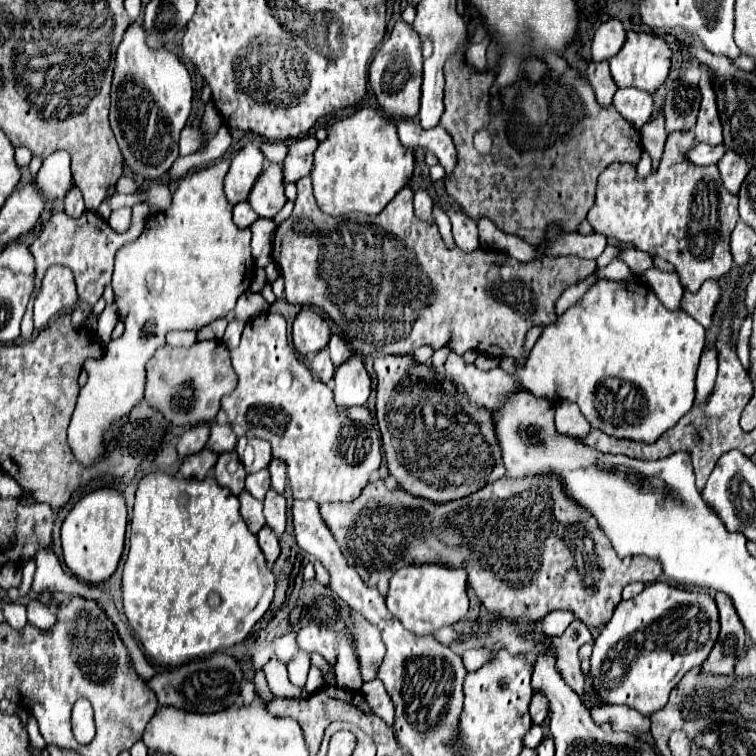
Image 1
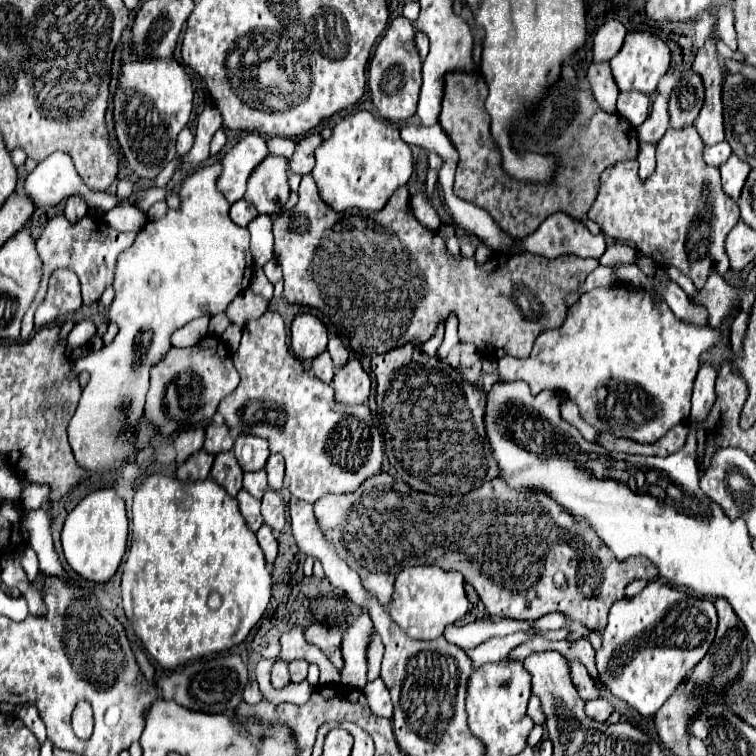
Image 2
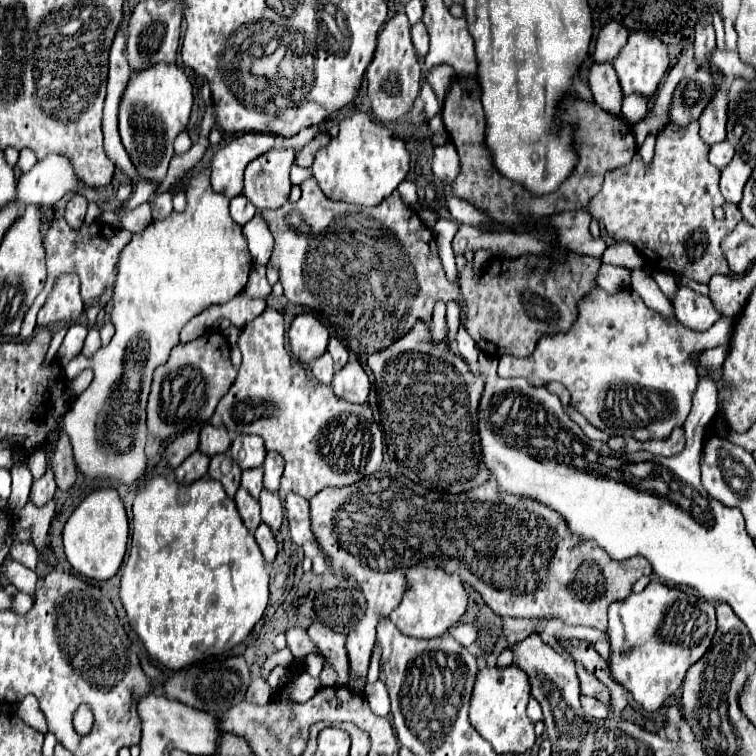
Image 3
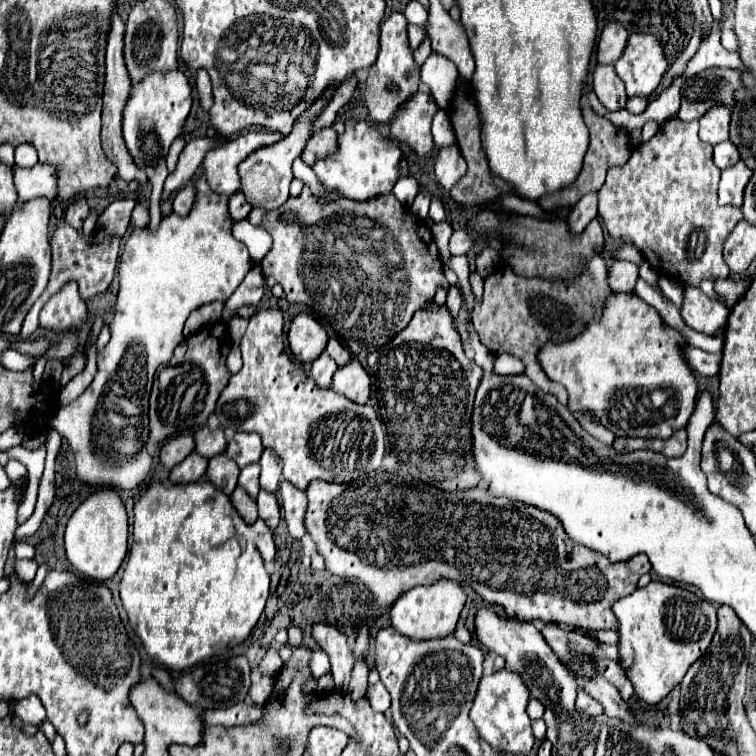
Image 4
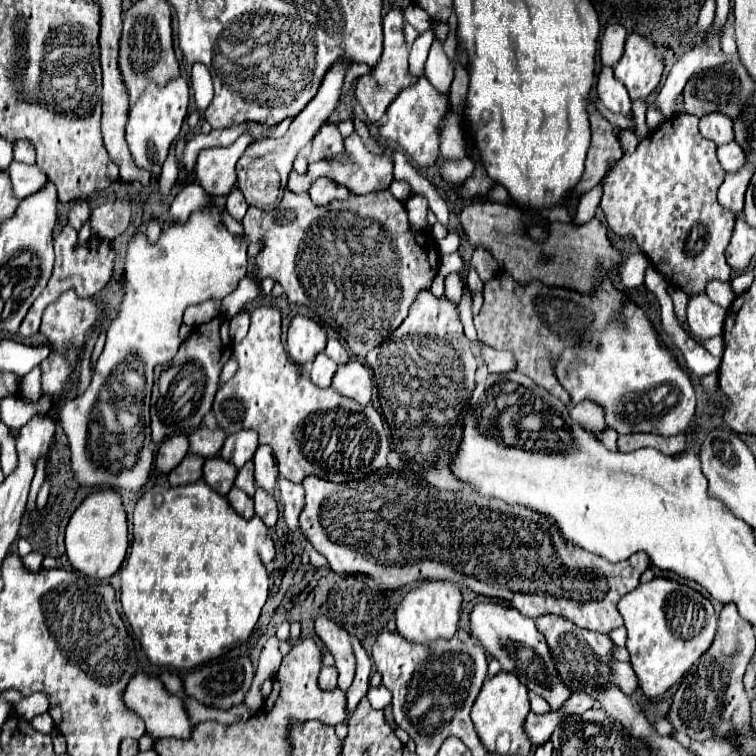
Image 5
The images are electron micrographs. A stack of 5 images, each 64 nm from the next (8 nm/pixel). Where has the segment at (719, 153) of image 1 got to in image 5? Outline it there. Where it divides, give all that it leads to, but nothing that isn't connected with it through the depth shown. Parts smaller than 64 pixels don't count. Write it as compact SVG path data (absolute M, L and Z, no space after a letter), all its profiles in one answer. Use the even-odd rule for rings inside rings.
M730 142L718 146L718 160L726 172L738 172L746 164L746 152L738 146L738 142Z

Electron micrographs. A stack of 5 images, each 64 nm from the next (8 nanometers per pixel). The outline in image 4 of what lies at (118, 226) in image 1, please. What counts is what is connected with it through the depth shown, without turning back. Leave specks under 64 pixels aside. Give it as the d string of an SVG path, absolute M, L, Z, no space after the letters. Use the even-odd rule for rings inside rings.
M136 204L136 208L134 208L134 212L132 212L132 220L130 220L130 224L132 226L136 226L136 228L146 228L148 226L148 208L144 206L144 204Z

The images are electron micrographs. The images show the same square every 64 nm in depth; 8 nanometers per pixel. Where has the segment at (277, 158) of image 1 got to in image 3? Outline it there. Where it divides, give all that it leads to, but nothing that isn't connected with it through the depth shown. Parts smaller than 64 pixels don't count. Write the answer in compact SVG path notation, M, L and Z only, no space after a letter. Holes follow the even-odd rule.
M312 124L312 126L308 126L308 128L302 128L296 136L284 140L282 146L290 146L290 144L292 144L296 150L300 150L300 148L304 148L320 130L322 130L322 124Z

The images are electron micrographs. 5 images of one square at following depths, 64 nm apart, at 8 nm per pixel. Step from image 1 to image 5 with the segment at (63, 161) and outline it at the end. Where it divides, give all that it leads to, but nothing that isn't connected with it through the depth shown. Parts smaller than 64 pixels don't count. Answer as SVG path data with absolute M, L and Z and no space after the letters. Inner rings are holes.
M16 160L10 164L8 174L12 180L14 196L18 200L26 198L28 194L34 194L36 190L40 190L40 186L44 186L44 182L48 182L48 176L38 166L28 166Z

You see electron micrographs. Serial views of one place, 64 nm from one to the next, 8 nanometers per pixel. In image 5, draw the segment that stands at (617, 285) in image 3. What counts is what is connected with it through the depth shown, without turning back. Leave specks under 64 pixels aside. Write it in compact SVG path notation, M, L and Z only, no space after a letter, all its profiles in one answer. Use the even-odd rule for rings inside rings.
M636 252L636 254L630 254L626 256L626 260L620 264L618 268L618 274L622 278L622 284L628 288L628 290L634 290L638 286L644 284L644 274L646 270L652 266L652 262L648 260L646 254L642 252Z

